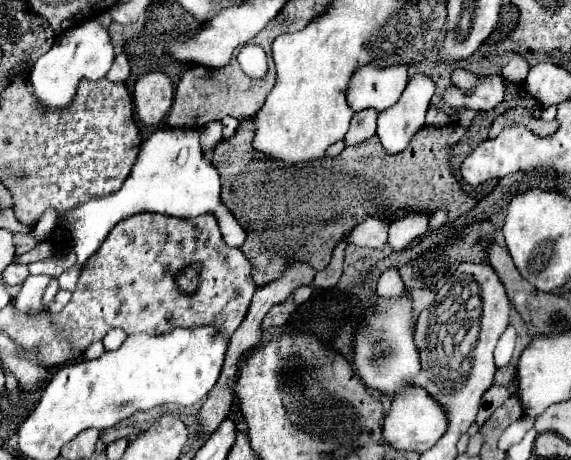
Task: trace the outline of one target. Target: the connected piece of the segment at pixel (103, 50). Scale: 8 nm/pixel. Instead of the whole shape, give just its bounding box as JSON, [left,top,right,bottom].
[30,18,114,108]

